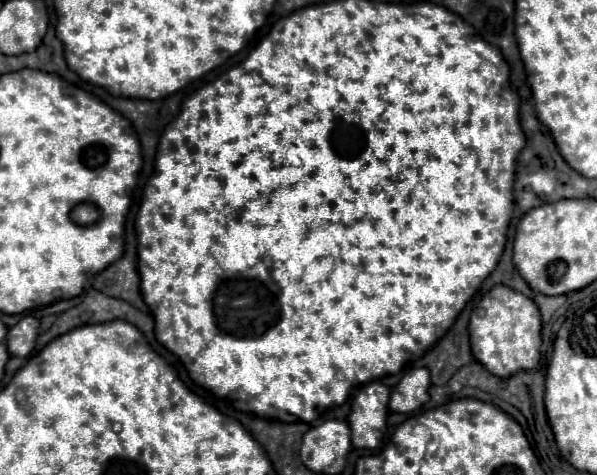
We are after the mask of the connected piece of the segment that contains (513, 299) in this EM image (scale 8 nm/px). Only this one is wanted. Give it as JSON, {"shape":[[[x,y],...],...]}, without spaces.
{"shape":[[[493,286],[483,300],[479,310],[475,308],[469,320],[471,352],[487,372],[507,378],[519,370],[531,370],[539,362],[541,354],[541,314],[535,302],[509,286]]]}

